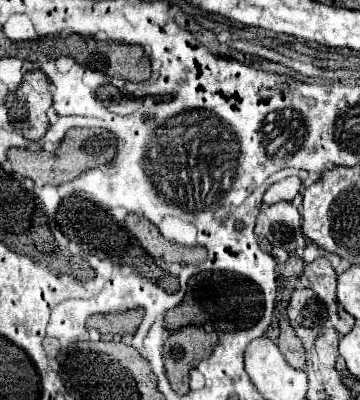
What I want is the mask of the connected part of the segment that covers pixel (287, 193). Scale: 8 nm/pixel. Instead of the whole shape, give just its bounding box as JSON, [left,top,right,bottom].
[263,177,301,205]

